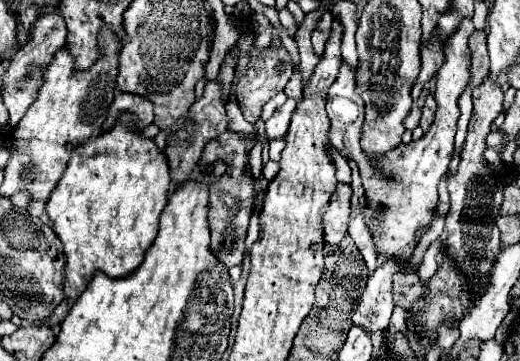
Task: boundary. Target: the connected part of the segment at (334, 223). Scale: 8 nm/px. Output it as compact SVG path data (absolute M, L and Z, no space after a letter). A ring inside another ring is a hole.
M337 185L337 191L331 195L329 211L323 217L325 241L337 245L347 235L347 223L351 213L351 185Z

